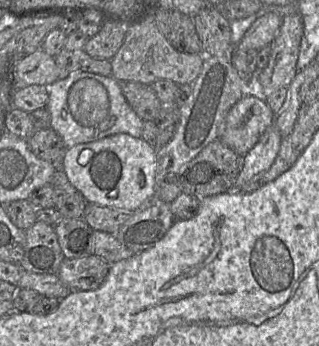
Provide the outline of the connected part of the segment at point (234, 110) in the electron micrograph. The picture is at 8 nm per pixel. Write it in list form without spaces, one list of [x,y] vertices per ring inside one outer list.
[[[246,94],[230,109],[220,140],[243,157],[273,123],[275,114],[266,100]]]

